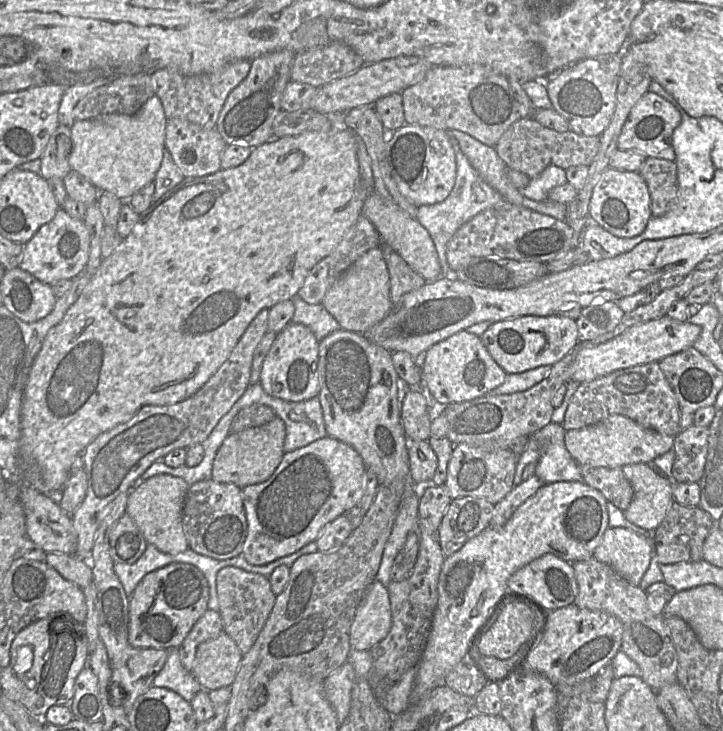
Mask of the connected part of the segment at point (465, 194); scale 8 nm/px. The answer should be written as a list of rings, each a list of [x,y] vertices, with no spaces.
[[[451,138],[450,142],[456,156],[456,181],[454,187],[444,201],[432,205],[418,206],[416,219],[428,231],[434,242],[442,270],[441,278],[456,280],[456,271],[449,266],[446,258],[447,243],[464,223],[504,199],[496,190],[483,181],[471,166],[466,156],[462,153],[457,140]]]

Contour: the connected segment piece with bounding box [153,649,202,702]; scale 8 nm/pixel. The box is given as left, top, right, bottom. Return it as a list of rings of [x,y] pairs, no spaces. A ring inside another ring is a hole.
[[[166,649],[168,658],[153,681],[153,686],[170,689],[191,702],[202,689],[194,675],[187,671],[180,660],[178,649]]]

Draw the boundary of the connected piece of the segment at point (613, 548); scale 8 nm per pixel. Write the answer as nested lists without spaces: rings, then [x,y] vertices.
[[[622,527],[607,528],[593,557],[639,586],[654,553],[653,534],[642,535]]]

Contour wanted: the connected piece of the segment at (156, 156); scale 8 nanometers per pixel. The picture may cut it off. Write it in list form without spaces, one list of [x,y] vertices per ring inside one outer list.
[[[155,94],[131,116],[114,113],[90,120],[75,120],[70,128],[69,166],[100,192],[110,192],[126,201],[154,180],[162,161],[166,124],[162,103]]]

